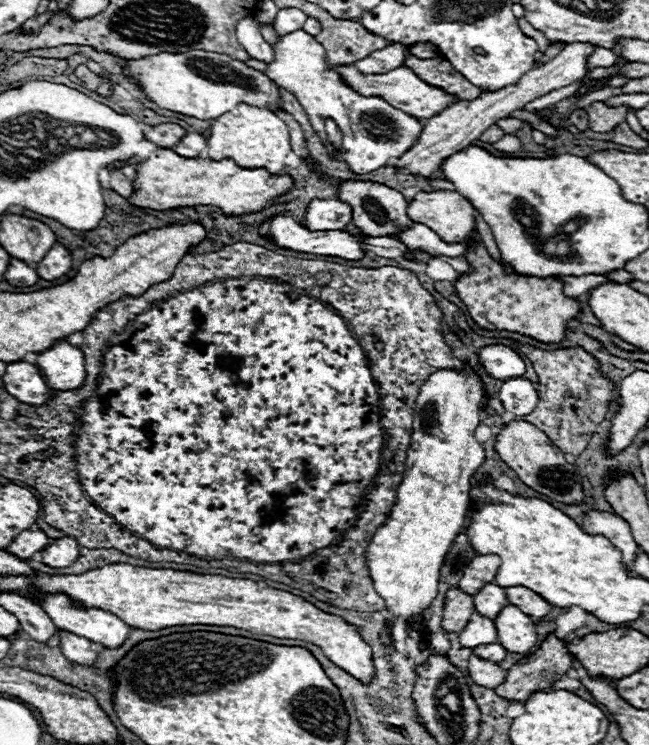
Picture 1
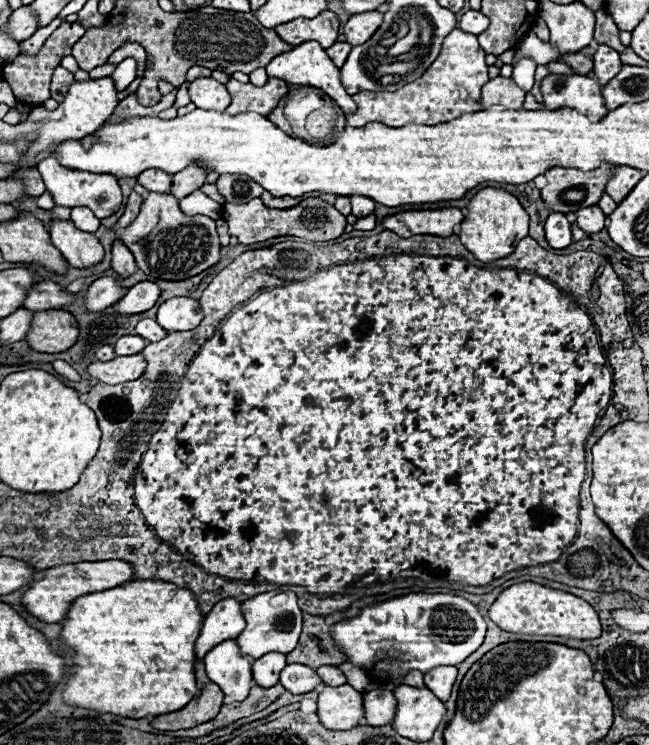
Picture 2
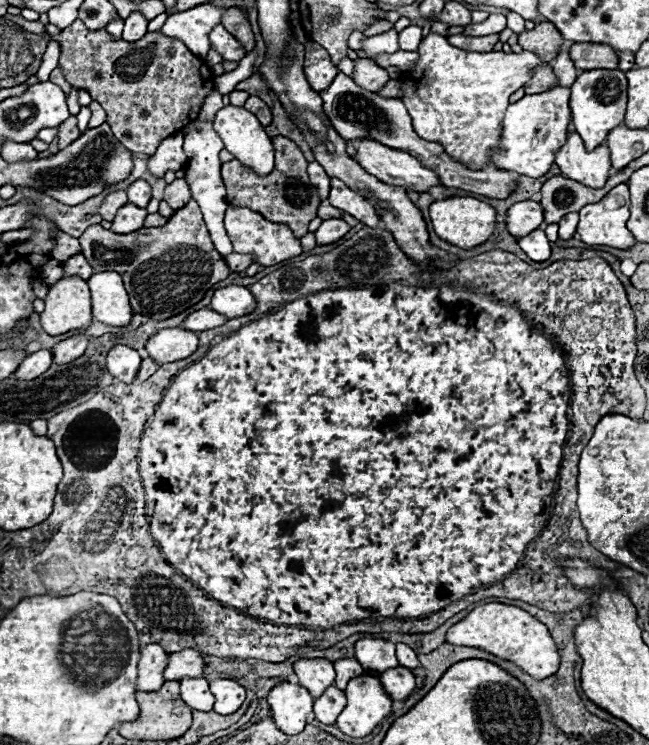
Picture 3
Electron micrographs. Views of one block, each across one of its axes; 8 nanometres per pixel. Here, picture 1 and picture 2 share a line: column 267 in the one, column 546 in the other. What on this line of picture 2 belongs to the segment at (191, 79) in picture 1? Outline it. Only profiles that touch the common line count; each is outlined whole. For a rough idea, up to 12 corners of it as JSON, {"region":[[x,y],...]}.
{"region":[[580,74],[540,82],[548,110],[574,108],[588,118],[608,112],[600,84]]}

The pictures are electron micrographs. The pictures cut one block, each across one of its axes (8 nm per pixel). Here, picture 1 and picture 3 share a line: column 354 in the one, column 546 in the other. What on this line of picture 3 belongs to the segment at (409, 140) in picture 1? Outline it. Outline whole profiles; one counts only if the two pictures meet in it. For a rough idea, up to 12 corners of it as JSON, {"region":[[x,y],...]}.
{"region":[[570,88],[508,104],[492,164],[544,176],[566,142]]}

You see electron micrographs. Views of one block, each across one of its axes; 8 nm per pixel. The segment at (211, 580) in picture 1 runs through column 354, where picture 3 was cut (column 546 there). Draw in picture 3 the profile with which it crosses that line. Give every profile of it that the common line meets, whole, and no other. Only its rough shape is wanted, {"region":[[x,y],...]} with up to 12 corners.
{"region":[[492,602],[446,632],[516,664],[536,680],[560,654],[548,628],[528,612]]}

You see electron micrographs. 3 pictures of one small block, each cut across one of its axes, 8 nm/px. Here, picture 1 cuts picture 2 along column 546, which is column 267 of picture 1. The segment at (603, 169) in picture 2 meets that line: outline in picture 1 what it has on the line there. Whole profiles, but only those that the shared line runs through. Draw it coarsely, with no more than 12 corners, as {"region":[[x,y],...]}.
{"region":[[160,148],[136,166],[128,202],[152,210],[264,210],[288,174],[200,162]]}

